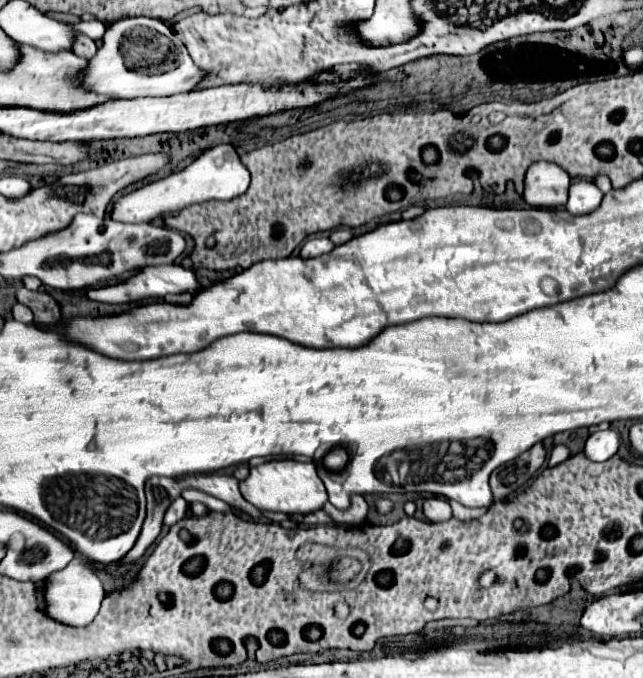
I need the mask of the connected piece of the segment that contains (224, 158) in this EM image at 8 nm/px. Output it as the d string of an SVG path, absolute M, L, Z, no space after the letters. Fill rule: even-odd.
M218 144L202 152L190 166L174 172L162 180L150 182L130 194L118 198L112 210L114 220L154 220L166 212L178 212L190 204L208 200L234 200L242 196L250 186L250 172L242 166L234 146Z

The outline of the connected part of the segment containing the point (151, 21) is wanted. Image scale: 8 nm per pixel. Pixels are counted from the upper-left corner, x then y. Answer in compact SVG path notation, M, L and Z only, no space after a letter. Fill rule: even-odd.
M124 18L108 26L102 46L86 68L86 88L100 96L140 98L140 96L174 96L178 92L194 92L208 76L198 68L186 46L176 38L174 30L156 18Z

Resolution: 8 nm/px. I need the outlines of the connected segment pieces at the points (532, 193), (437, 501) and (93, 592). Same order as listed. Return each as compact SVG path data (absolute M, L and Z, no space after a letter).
M536 162L524 180L524 200L534 208L564 208L568 200L570 176L552 162Z
M430 496L424 500L424 514L430 522L442 522L442 520L452 518L452 508L446 500L442 500L438 496Z
M74 558L64 570L58 570L48 578L44 598L46 598L46 614L50 614L54 620L60 620L62 624L68 626L86 626L96 618L100 610L104 588L96 570L90 564L82 562L80 558Z

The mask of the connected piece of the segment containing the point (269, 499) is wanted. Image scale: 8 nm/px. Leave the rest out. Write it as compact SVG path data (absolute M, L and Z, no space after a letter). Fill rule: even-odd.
M270 460L256 468L250 468L250 476L240 482L240 492L258 510L272 510L284 514L310 514L322 508L328 500L324 482L316 474L314 462L296 460Z

